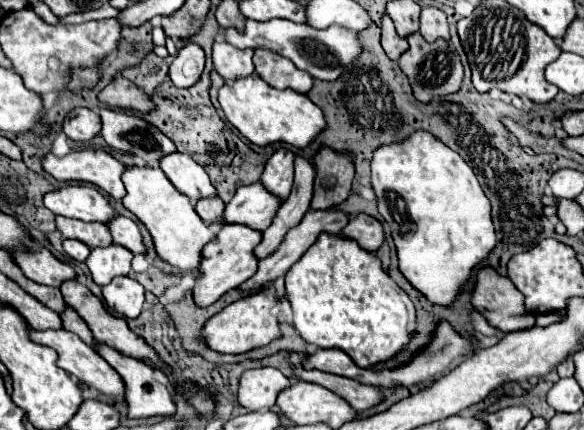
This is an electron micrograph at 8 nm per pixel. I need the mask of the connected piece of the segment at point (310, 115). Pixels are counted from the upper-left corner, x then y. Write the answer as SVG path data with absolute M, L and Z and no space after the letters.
M250 75L246 79L236 79L232 83L226 83L220 89L218 99L232 127L236 127L250 143L260 147L272 143L288 143L292 147L304 149L318 137L318 133L326 129L324 113L306 95L296 93L292 89L278 91L266 85L258 75Z

